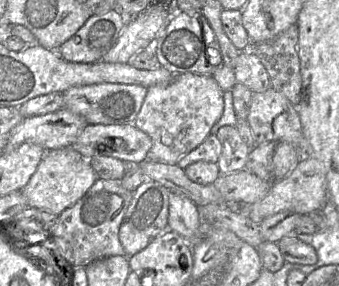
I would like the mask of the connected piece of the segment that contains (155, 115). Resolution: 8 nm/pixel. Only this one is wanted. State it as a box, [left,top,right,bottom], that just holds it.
[134,73,224,165]

